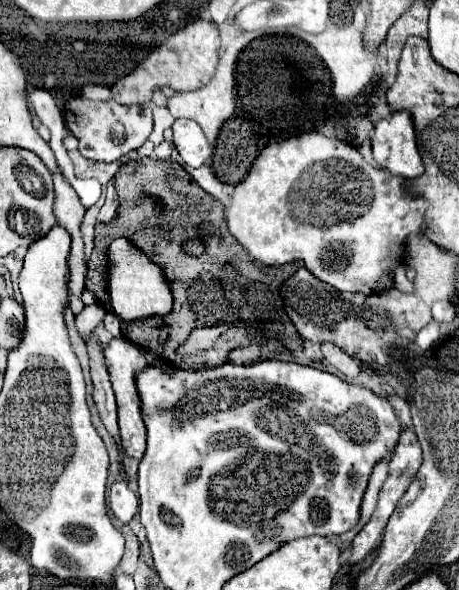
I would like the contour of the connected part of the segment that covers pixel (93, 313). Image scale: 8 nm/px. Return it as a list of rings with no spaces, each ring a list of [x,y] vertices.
[[[93,303],[93,305],[87,305],[87,307],[75,317],[75,329],[77,329],[77,333],[81,335],[83,341],[93,333],[95,325],[97,325],[99,321],[103,321],[103,315],[105,315],[105,309],[103,309],[101,305]]]

